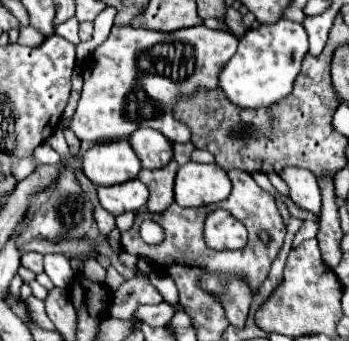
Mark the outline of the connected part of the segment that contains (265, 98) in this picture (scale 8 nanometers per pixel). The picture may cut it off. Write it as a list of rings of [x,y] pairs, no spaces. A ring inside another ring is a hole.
[[[277,21],[271,25],[261,25],[259,29],[249,29],[239,41],[237,53],[221,67],[219,85],[225,91],[225,97],[245,109],[269,107],[285,99],[293,91],[293,83],[299,75],[303,55],[307,53],[307,33],[301,23]],[[279,95],[281,97],[273,97]]]

